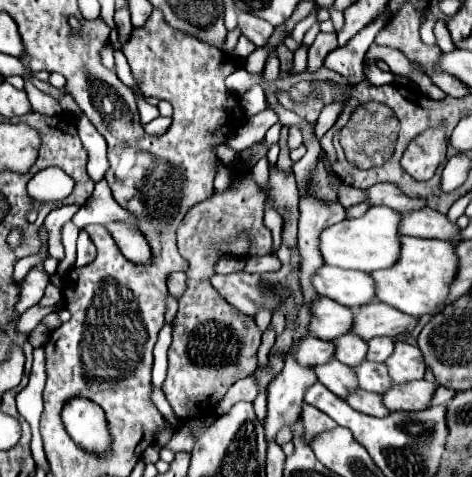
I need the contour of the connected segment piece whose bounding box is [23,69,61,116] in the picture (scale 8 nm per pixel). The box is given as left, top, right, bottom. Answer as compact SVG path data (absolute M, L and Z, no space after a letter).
M26 69L26 75L23 77L25 82L24 91L28 96L32 109L46 116L53 116L61 113L61 107L58 101L33 86L27 77L28 74L29 70Z

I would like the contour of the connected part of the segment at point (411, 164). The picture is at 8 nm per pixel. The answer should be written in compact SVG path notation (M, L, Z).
M428 128L405 150L401 158L401 166L415 180L429 180L437 166L445 160L447 138L445 128Z

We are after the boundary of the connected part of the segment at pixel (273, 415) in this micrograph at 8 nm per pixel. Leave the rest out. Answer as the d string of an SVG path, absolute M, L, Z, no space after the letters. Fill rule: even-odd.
M291 350L285 356L285 366L281 374L277 374L267 390L265 434L269 440L275 440L275 434L281 426L293 424L293 420L297 420L297 416L301 414L305 390L315 382L317 374L313 366L299 364Z

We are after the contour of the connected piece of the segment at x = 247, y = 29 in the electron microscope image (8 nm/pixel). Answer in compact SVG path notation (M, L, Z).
M237 12L237 22L241 28L241 34L247 36L255 46L265 46L273 36L273 26L253 14Z

